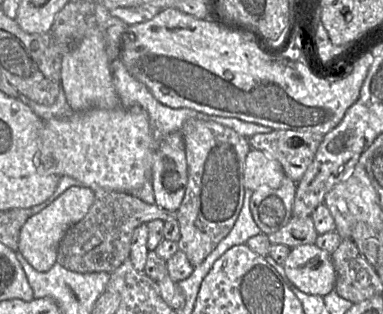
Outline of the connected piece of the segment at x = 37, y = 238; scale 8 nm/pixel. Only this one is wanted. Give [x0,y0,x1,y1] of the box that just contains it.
[18,186,94,272]

